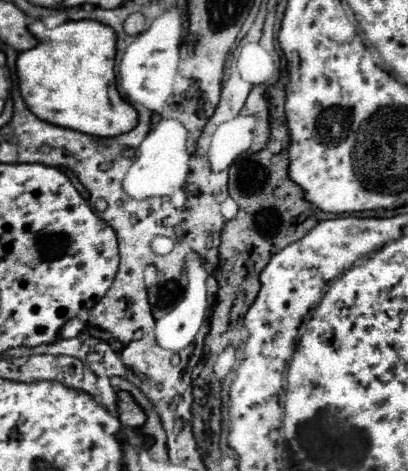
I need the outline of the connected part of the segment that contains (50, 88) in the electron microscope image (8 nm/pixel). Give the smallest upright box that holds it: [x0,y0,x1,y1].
[17,20,137,138]

